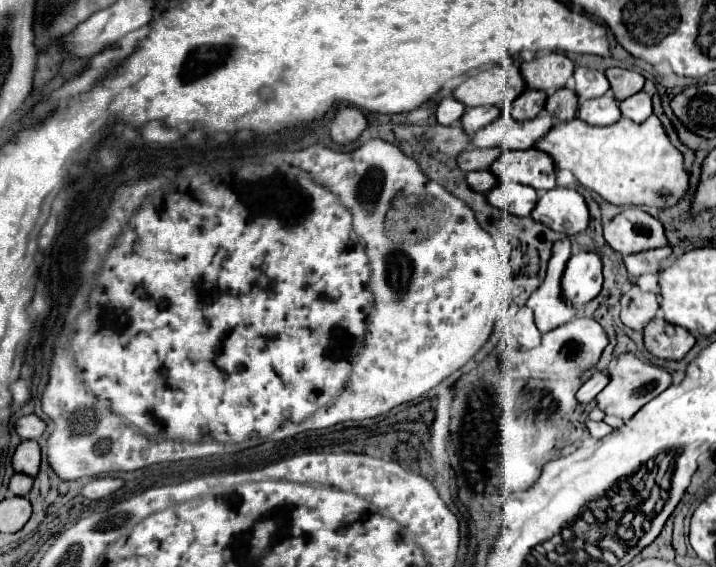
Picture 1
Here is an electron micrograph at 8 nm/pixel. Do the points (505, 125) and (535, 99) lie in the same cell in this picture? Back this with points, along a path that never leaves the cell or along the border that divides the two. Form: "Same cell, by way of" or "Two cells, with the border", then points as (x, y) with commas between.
Two cells, with the border (504, 109), (515, 120), (518, 121), (530, 120), (531, 118), (535, 118), (535, 116), (537, 116), (539, 112), (542, 112), (545, 109)

